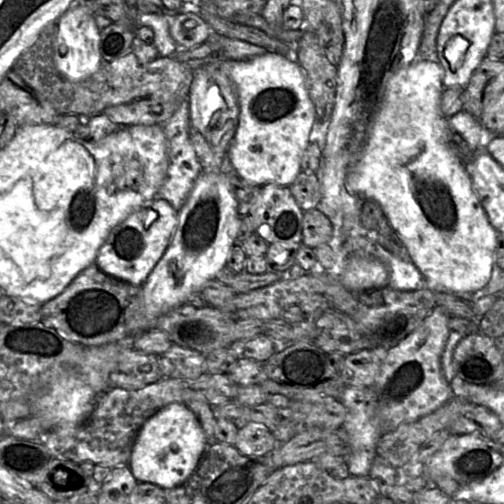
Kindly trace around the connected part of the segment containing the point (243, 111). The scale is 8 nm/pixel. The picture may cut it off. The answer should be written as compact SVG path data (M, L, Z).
M264 53L230 61L229 75L236 87L239 120L227 150L227 162L237 180L247 185L289 187L302 171L302 154L310 144L315 121L315 108L301 67L293 55Z

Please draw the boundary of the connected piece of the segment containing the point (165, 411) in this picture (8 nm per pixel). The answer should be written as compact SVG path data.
M171 403L152 415L141 427L128 463L138 482L170 489L182 484L192 473L206 447L204 433L193 412L182 403Z

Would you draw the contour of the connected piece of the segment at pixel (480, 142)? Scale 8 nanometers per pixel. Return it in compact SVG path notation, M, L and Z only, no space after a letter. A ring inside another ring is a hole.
M462 110L448 119L452 132L458 133L472 154L483 149L491 140L492 133L468 112Z

